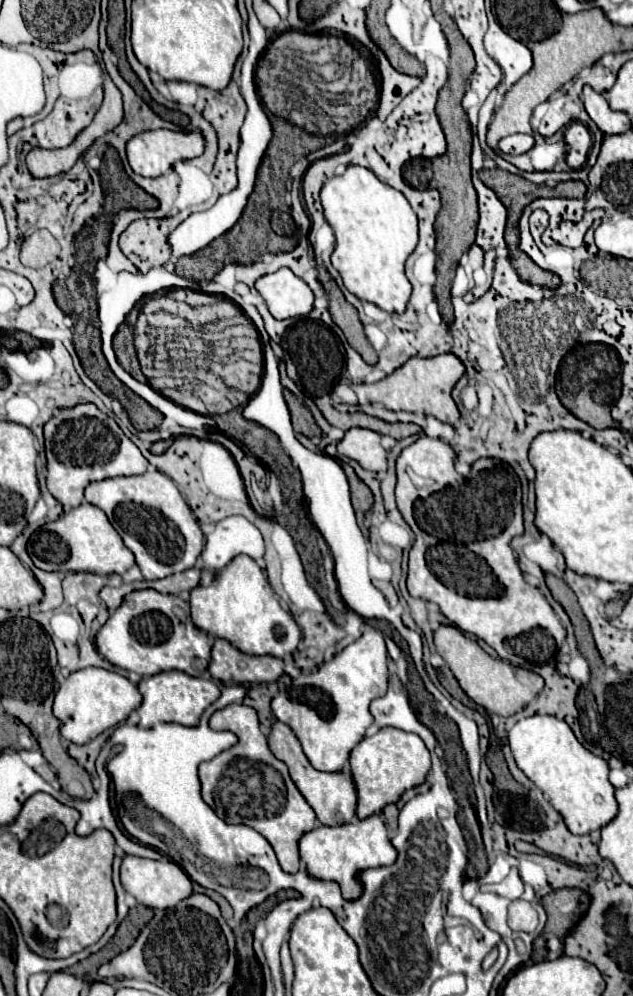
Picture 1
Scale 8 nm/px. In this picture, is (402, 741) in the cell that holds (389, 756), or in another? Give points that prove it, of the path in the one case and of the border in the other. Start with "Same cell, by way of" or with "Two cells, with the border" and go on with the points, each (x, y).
Same cell, by way of (397, 750)

